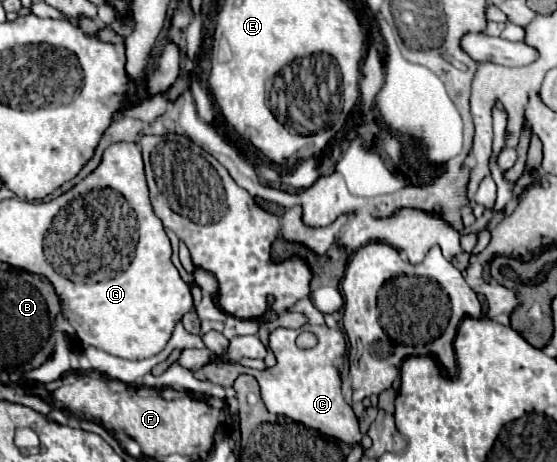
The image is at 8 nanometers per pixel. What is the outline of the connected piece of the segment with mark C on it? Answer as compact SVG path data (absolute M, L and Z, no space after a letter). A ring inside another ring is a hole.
M307 324L301 330L277 328L269 336L269 344L277 352L277 366L275 368L251 370L251 368L243 368L237 362L213 360L213 362L205 364L203 368L199 368L195 372L195 376L199 380L211 380L221 386L233 386L233 382L239 374L251 374L257 378L257 382L261 386L261 396L263 396L263 402L269 412L287 416L295 422L301 422L309 428L315 428L325 436L331 436L339 442L345 442L347 446L357 444L363 438L363 434L359 430L359 420L357 420L355 412L351 410L351 406L343 398L339 370L333 360L333 352L347 352L347 342L345 342L343 332L333 330L329 326L311 326L311 324ZM303 330L309 330L317 336L319 342L315 348L299 350L295 346L295 336L299 336L299 332L303 332Z

